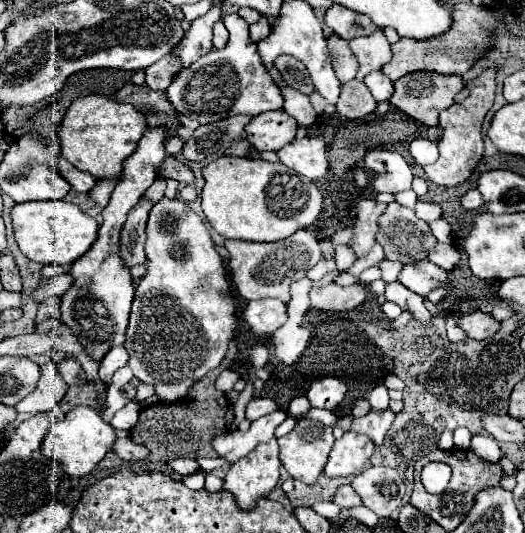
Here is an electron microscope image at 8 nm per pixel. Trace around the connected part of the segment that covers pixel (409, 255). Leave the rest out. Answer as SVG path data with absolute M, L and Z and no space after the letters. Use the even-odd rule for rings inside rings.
M389 203L387 211L379 219L377 241L385 249L385 259L401 263L423 261L431 251L431 247L435 245L435 237L433 243L429 243L429 239L431 233L427 223L419 221L413 209L407 209L399 203ZM415 247L427 247L427 249L415 249Z

